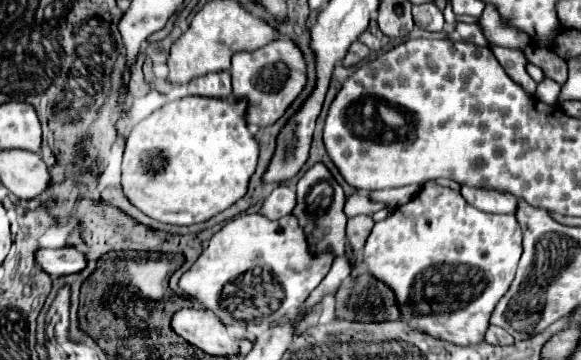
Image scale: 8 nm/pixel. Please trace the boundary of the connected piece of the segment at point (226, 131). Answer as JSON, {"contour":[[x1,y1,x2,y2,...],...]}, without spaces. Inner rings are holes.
{"contour":[[184,97,134,125,122,161,122,187,128,201,160,223,184,221,176,225,194,225,244,197,258,161,258,143,246,129,244,111,246,103]]}

